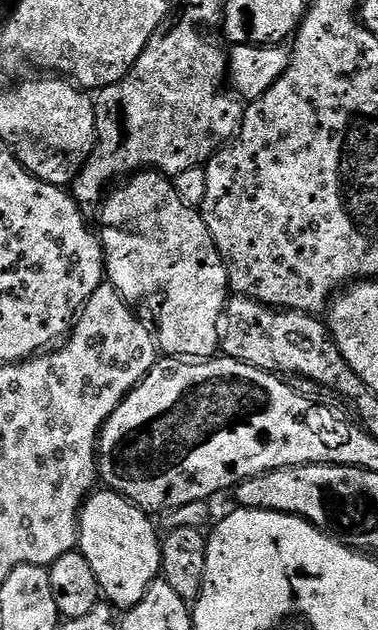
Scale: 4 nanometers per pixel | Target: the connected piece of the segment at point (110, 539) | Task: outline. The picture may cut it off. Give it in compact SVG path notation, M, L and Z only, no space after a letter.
M108 488L98 489L89 495L85 505L81 507L81 517L77 520L79 535L79 552L91 564L91 572L95 572L95 580L99 584L104 601L108 605L124 612L130 610L143 596L153 582L158 581L161 574L161 544L162 539L157 538L157 530L153 527L154 519L122 496Z

